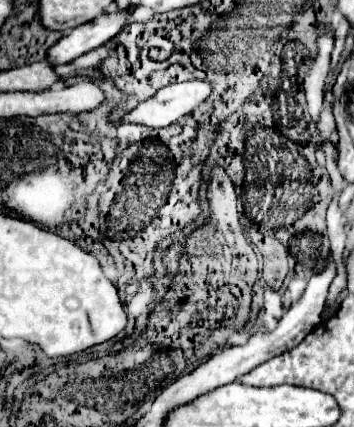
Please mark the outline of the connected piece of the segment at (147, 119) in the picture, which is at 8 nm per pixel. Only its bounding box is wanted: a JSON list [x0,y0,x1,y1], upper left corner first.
[122,80,214,128]

